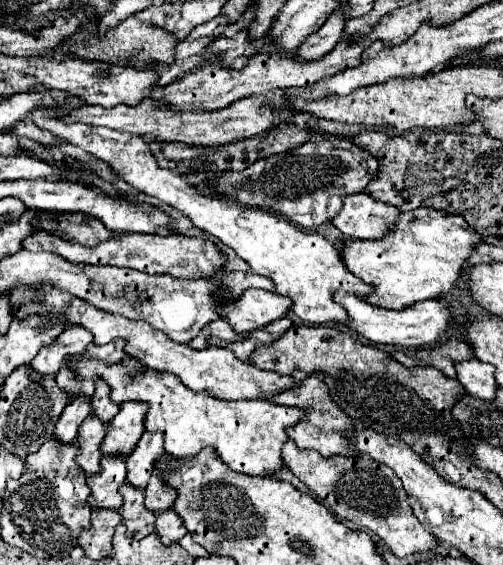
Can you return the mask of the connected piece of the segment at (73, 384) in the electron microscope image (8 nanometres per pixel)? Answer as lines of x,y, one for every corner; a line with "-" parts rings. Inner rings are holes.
81,355
69,359
69,361
61,367
61,371
59,371
59,375
55,377
55,381
57,381
59,389
63,389
63,391
67,393
69,399
73,399
73,397
92,397
95,391
94,380
79,380
75,375
71,375
73,371
69,369
69,363
75,361
75,359
81,359
-
79,389
83,389
80,390
83,392
80,392

